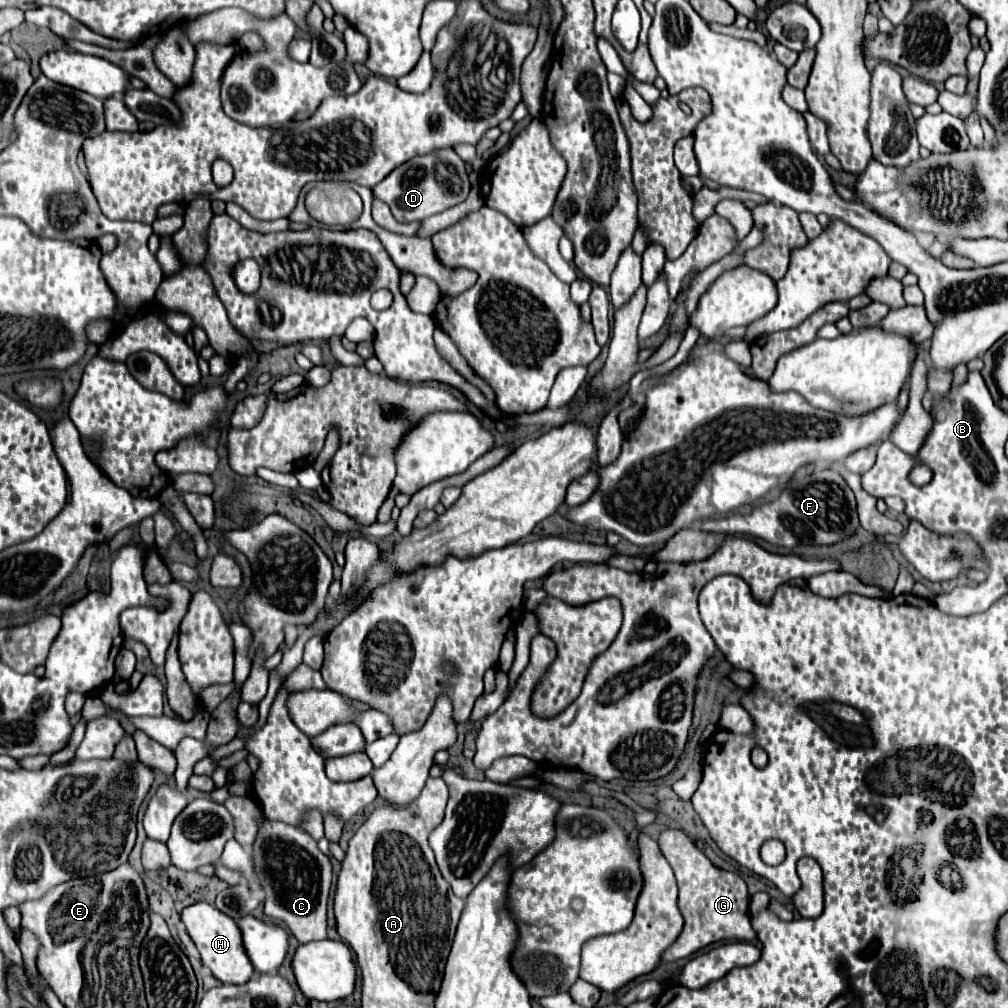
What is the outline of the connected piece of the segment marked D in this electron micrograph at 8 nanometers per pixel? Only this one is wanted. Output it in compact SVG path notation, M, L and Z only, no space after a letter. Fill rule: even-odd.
M440 150L438 154L426 154L398 166L390 176L372 188L374 196L386 202L398 222L424 220L432 214L444 212L466 200L470 192L470 180L462 158L454 150Z

